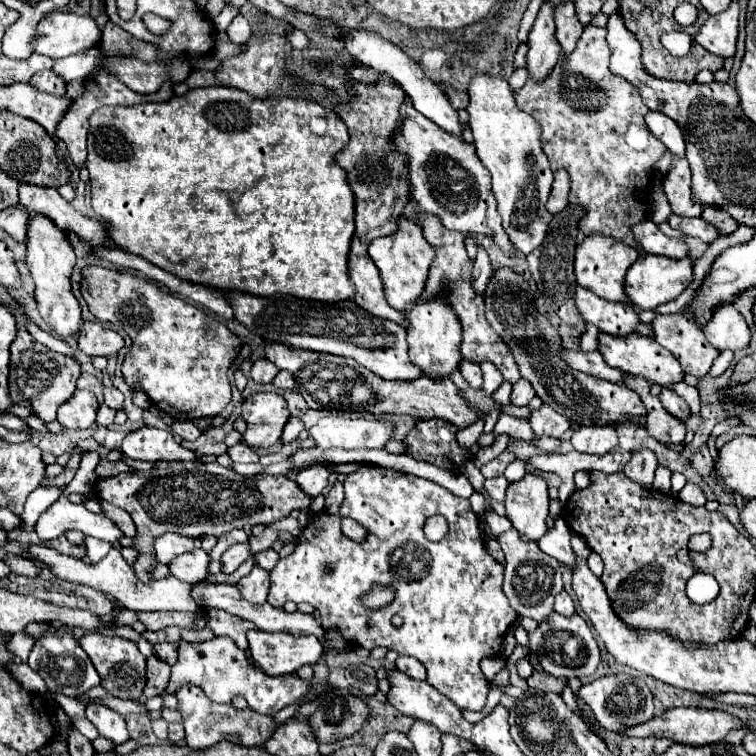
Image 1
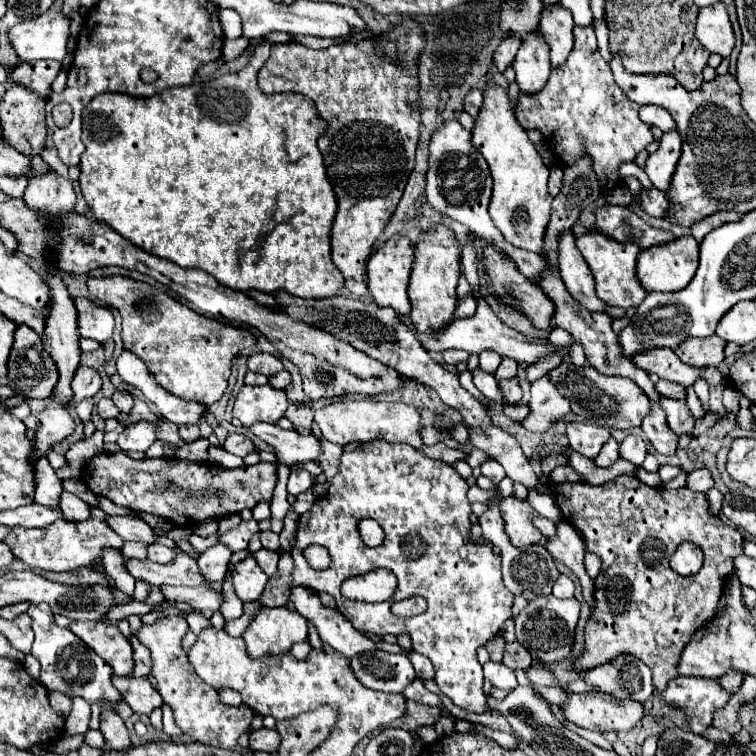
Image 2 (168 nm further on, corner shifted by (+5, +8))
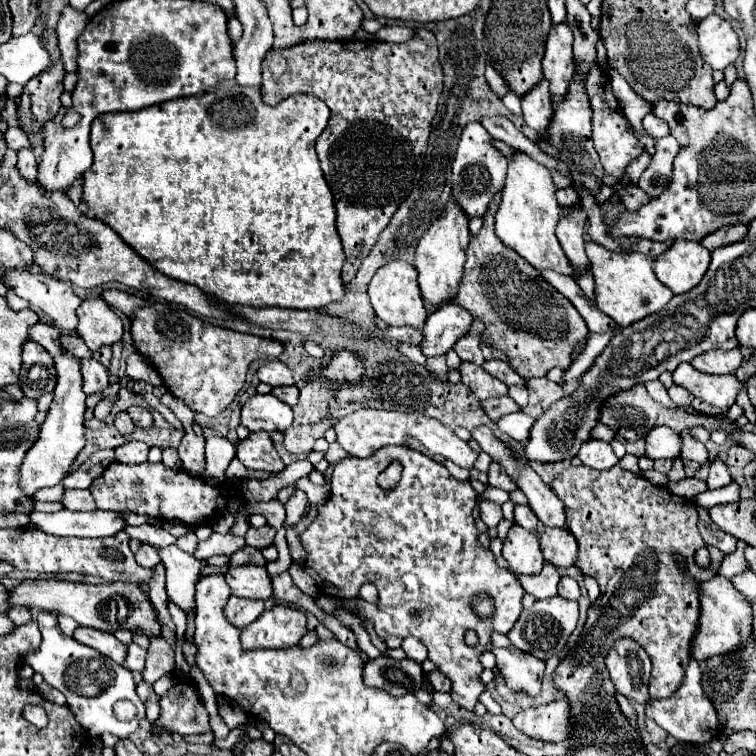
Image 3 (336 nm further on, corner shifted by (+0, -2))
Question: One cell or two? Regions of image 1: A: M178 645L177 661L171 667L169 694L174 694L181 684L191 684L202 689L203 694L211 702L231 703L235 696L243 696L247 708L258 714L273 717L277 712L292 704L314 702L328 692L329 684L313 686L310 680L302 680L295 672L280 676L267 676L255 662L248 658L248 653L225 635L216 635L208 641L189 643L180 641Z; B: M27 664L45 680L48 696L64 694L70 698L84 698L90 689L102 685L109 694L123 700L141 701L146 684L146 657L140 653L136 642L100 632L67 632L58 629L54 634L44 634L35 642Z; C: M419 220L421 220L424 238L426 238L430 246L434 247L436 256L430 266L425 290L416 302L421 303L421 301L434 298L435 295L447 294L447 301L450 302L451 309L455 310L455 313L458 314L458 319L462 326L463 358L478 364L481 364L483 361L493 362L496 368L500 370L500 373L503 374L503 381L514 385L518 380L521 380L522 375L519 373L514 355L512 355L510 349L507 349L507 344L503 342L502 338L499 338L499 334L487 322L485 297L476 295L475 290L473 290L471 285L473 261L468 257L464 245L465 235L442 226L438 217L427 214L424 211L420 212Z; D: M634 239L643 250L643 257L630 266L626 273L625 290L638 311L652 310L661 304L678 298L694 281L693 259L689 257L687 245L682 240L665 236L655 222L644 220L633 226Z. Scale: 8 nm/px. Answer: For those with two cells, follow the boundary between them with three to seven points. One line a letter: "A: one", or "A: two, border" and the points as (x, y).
A: one
B: two, border (80, 634), (78, 643), (97, 671), (101, 684)
C: one
D: two, border (644, 254), (652, 253), (675, 258), (688, 257)

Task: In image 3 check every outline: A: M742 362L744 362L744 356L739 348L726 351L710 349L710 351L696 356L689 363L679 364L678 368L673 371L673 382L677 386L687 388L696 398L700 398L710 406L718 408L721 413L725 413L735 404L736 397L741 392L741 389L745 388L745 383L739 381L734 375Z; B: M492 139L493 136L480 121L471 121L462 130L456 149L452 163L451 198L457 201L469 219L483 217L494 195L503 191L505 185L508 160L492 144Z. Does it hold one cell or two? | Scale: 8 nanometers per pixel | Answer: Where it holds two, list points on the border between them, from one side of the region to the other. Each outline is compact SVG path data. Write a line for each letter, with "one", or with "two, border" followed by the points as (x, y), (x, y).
A: two, border (689, 363), (699, 371), (706, 373), (733, 374)
B: one

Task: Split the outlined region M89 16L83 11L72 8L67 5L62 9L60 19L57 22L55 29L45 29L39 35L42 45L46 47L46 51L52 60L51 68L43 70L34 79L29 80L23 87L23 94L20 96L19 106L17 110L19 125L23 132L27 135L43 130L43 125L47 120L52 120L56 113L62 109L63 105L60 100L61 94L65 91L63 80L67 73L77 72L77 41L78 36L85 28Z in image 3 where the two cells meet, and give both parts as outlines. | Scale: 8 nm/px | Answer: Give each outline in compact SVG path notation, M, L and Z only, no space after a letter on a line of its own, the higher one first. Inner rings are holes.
M71 5L62 9L55 30L66 74L77 72L77 41L87 21L89 21L89 16L83 11L72 8Z
M45 29L41 35L39 35L42 45L46 47L46 51L50 55L52 60L51 68L43 70L38 76L34 76L34 79L29 80L23 87L23 94L20 96L19 106L17 110L19 125L23 132L27 135L39 132L43 130L43 125L47 120L52 120L56 116L56 113L62 109L63 105L60 100L61 94L65 91L63 80L66 75L63 57L59 50L58 36L55 29Z

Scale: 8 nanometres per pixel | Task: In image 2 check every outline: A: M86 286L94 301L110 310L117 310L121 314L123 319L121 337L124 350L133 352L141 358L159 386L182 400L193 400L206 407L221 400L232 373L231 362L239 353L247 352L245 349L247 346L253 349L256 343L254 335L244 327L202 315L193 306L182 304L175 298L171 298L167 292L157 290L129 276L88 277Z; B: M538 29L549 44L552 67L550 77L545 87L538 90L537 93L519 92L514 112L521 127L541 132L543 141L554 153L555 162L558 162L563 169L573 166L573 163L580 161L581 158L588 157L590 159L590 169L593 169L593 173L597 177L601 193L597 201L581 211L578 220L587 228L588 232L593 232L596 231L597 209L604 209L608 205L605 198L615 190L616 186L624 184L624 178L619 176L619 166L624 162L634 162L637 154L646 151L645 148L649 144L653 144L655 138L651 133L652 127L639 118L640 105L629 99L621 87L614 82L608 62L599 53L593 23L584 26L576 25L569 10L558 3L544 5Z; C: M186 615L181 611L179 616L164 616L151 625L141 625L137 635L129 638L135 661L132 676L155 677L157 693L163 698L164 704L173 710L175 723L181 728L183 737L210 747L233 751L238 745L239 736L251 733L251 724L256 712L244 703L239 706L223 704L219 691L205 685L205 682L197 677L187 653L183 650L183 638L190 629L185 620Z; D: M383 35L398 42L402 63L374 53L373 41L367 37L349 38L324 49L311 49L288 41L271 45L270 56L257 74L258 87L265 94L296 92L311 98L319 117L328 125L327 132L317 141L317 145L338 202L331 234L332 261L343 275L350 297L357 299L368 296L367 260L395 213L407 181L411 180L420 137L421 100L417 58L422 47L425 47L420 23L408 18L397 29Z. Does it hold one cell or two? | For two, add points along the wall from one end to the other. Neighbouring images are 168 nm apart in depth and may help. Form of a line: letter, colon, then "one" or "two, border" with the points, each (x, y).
A: one
B: two, border (576, 25), (572, 29), (573, 45), (570, 52), (563, 62), (552, 67)
C: two, border (136, 636), (150, 651), (152, 674)
D: one

